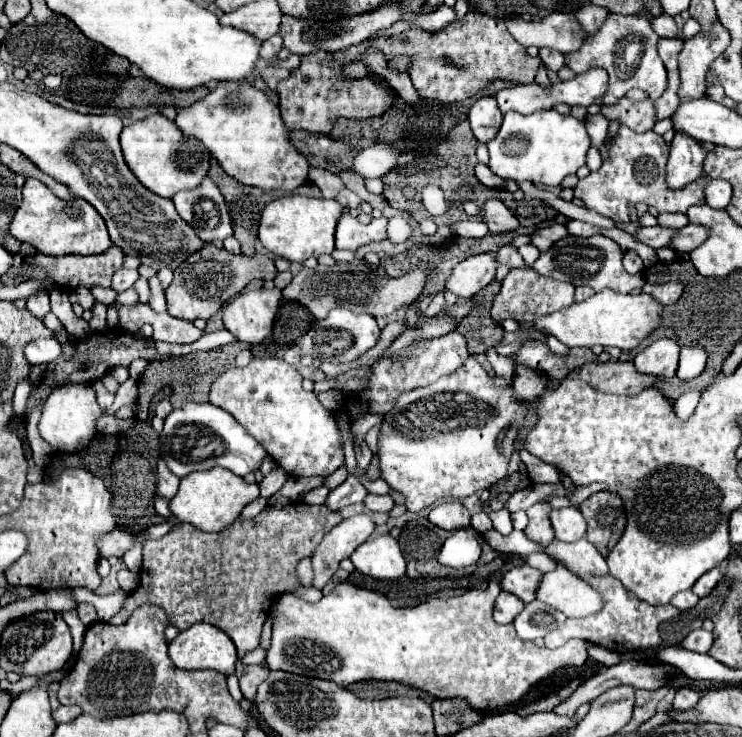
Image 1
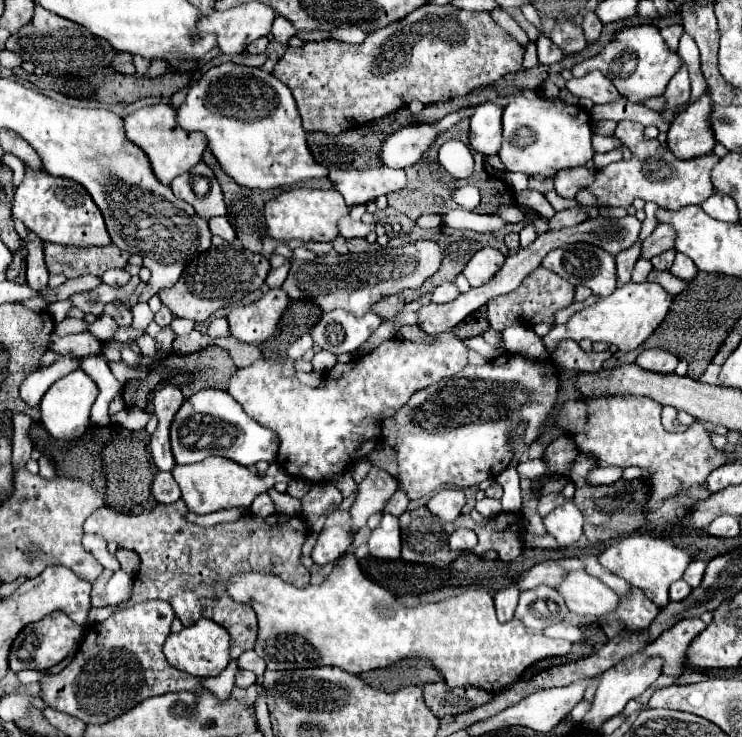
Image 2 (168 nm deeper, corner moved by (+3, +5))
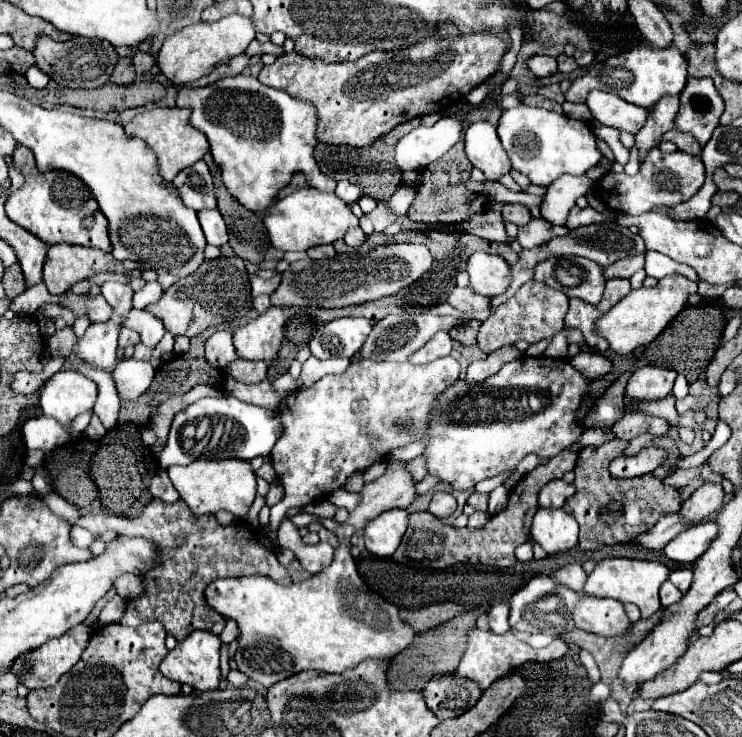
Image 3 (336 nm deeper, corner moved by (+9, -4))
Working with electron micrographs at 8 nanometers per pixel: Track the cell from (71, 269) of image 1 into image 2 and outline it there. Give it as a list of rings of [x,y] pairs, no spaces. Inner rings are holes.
[[[44,243],[46,267],[54,275],[66,275],[68,279],[92,273],[102,277],[108,269],[126,267],[130,253],[116,245],[106,247],[64,247],[56,243]]]

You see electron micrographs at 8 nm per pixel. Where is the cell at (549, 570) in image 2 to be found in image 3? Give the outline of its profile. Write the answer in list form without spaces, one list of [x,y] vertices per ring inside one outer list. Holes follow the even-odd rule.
[[[572,562],[572,564],[566,564],[564,568],[560,568],[556,574],[554,574],[556,582],[558,584],[564,584],[576,592],[582,592],[582,586],[586,582],[586,572],[582,568],[582,564],[578,562]]]

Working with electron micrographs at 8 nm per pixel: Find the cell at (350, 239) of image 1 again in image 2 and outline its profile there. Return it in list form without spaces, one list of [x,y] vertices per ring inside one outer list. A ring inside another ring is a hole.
[[[350,215],[342,217],[338,221],[338,229],[340,229],[340,235],[346,237],[346,239],[354,239],[354,237],[366,237],[368,233],[374,231],[374,223],[362,223],[362,221],[354,221]]]

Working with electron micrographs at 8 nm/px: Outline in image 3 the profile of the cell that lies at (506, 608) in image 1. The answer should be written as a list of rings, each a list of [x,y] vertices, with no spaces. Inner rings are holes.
[[[500,602],[500,604],[494,604],[488,612],[488,620],[490,620],[490,630],[496,632],[496,634],[504,634],[510,630],[510,624],[508,624],[508,604]]]

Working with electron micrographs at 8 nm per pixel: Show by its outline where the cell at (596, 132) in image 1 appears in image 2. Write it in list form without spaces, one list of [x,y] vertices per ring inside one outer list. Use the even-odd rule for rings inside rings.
[[[592,135],[592,147],[594,151],[598,153],[606,153],[606,151],[612,151],[616,147],[616,139],[614,137],[602,137],[602,135]]]

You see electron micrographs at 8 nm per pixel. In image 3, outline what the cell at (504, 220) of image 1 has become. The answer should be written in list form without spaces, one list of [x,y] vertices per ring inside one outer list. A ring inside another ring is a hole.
[[[504,204],[502,206],[502,216],[506,218],[506,222],[514,222],[516,226],[524,226],[532,220],[530,208],[524,206],[524,204]]]

